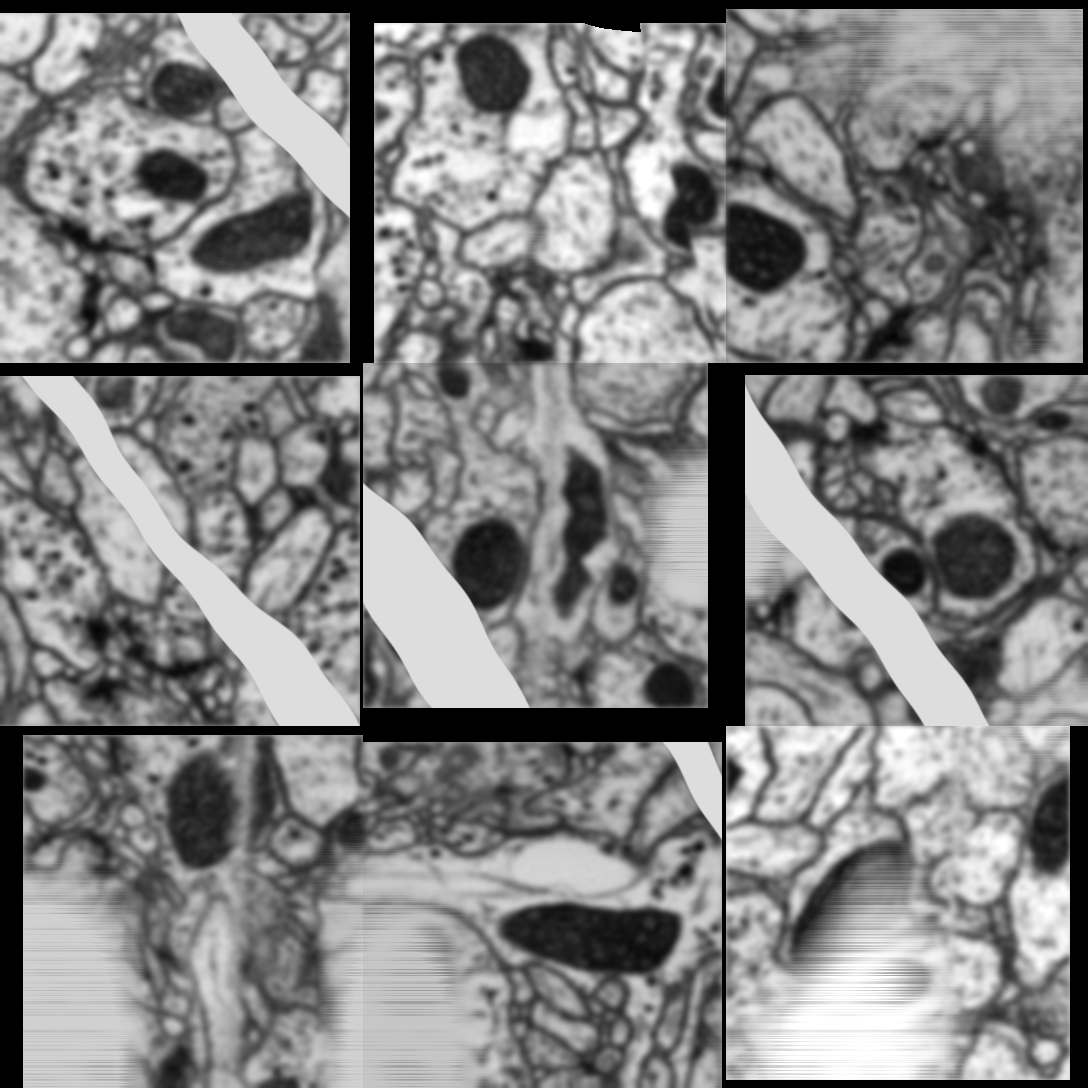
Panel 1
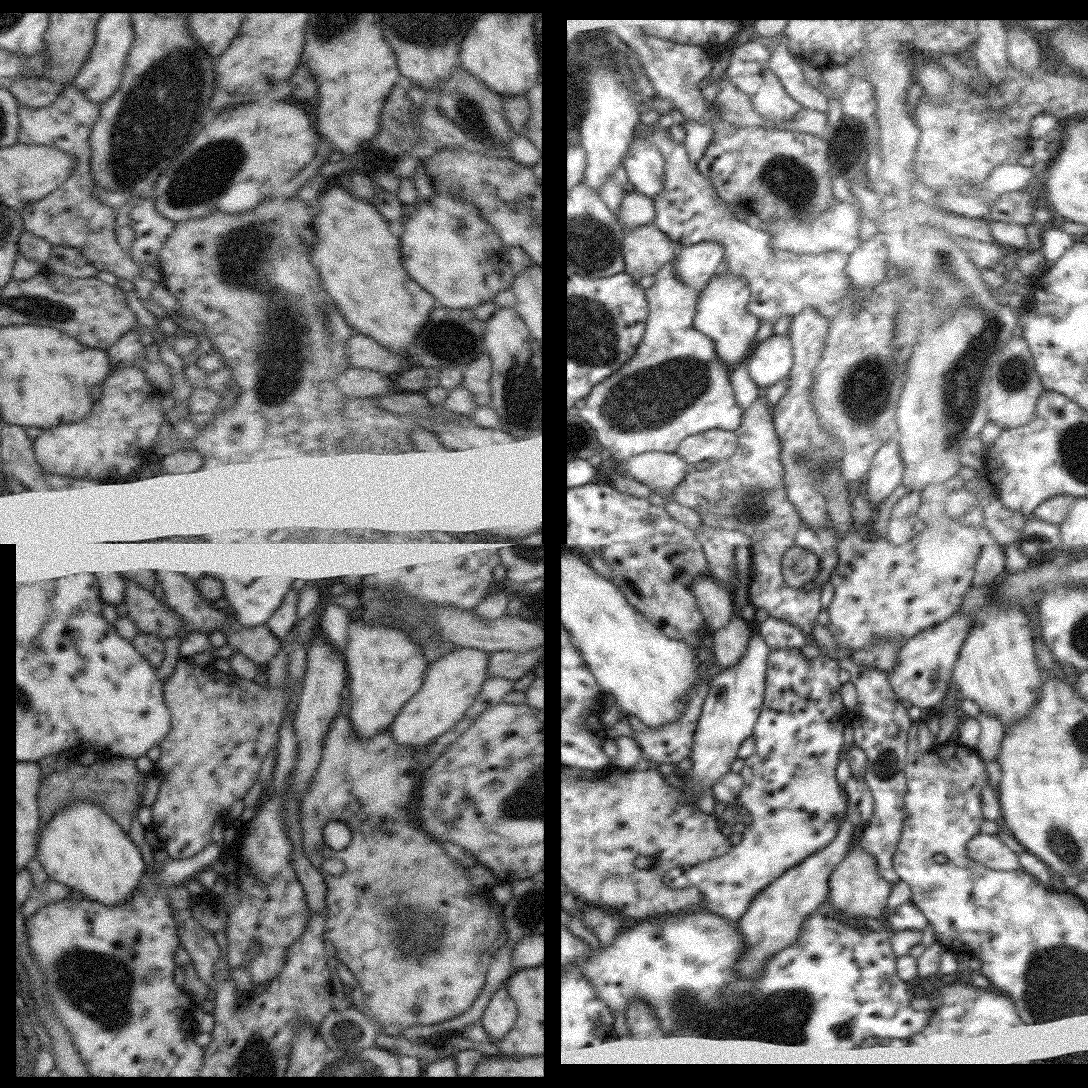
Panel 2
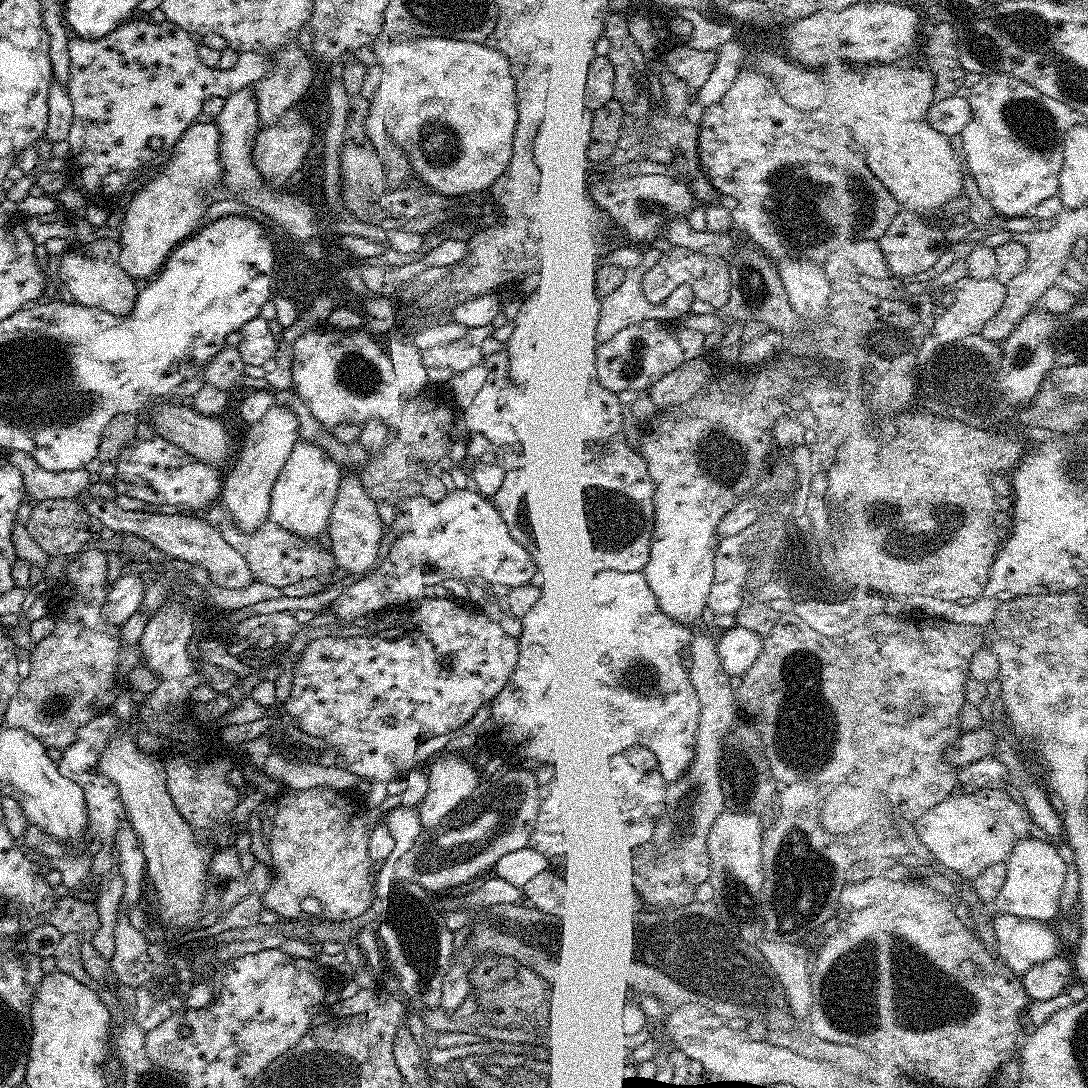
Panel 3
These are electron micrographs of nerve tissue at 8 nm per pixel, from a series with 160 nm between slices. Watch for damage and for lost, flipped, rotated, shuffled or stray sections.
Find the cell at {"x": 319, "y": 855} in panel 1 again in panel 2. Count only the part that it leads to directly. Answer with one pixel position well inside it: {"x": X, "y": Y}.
{"x": 368, "y": 352}

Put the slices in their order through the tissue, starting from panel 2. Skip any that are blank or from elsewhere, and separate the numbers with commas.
2, 1, 3

